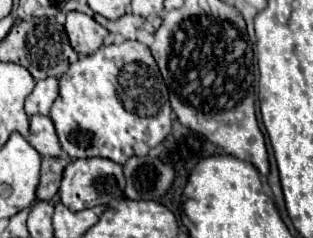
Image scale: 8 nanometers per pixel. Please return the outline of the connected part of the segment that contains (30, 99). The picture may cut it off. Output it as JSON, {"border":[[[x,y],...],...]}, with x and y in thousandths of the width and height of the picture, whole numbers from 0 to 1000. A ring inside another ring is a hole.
{"border":[[[147,324],[115,349],[102,391],[83,408],[83,475],[89,483],[153,483],[173,416],[185,408],[185,332]]]}

